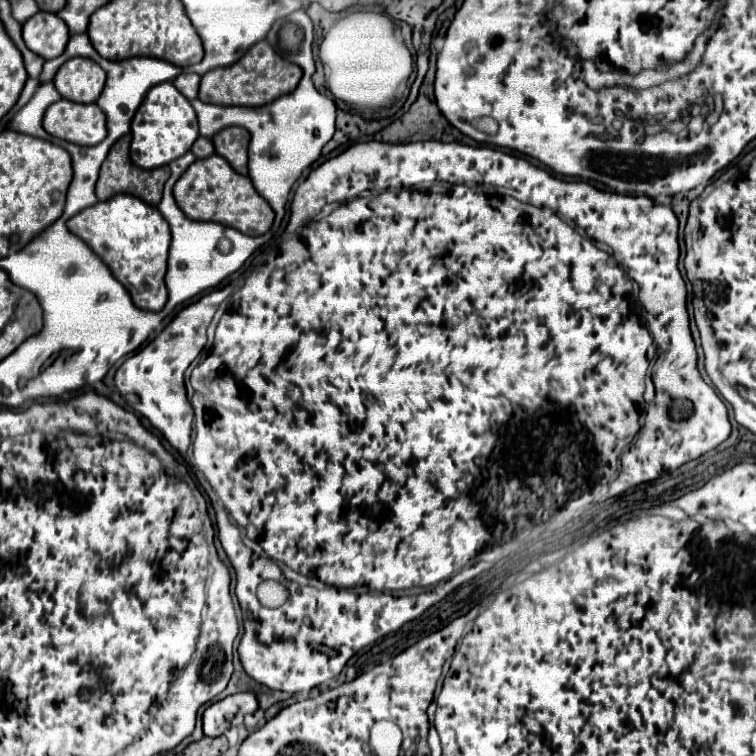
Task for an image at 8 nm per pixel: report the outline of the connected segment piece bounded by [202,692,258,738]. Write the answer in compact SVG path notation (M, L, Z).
M250 692L234 694L220 702L214 702L204 710L204 716L202 716L204 734L210 738L222 736L228 728L240 726L244 716L256 712L256 708L258 708L256 696Z

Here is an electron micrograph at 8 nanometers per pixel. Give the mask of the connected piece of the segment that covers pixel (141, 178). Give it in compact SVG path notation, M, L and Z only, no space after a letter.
M130 134L116 140L116 144L110 148L110 152L108 152L108 156L106 156L106 160L100 168L100 178L98 178L98 184L96 184L96 196L98 196L98 200L108 200L116 194L136 194L136 198L142 198L150 206L156 206L162 198L162 188L164 188L164 182L170 176L170 168L160 166L156 170L140 170L138 166L134 166L130 162L128 148L130 148Z

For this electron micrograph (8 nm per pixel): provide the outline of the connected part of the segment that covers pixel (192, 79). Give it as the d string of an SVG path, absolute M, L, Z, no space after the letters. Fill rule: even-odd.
M182 72L180 76L176 76L176 80L172 82L188 100L194 100L198 96L198 84L200 84L200 76L198 74L186 74Z

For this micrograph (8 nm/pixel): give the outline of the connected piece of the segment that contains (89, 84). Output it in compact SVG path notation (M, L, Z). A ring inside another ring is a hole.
M70 58L54 76L54 86L62 98L82 104L98 100L106 82L106 72L90 58Z

